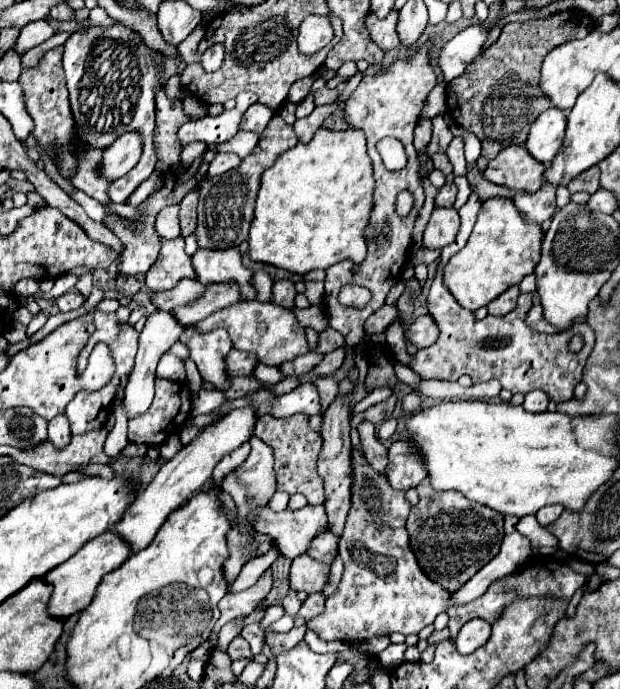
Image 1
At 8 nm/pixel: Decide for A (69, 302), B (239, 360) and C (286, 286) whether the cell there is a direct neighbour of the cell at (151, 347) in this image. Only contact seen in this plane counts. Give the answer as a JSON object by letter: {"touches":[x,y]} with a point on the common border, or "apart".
{"A":"apart","B":"apart","C":"apart"}

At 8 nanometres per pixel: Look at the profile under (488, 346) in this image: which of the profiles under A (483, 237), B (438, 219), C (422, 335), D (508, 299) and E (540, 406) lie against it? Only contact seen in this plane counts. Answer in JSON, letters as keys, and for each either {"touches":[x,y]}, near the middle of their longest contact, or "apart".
{"A":{"touches":[450,258]},"B":{"touches":[456,233]},"C":{"touches":[438,332]},"D":{"touches":[510,311]},"E":{"touches":[540,390]}}

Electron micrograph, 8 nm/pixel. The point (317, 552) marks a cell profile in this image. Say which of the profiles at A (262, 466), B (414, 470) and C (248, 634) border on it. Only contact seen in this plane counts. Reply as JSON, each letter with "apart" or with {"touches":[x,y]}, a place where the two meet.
{"A":"apart","B":"apart","C":"apart"}

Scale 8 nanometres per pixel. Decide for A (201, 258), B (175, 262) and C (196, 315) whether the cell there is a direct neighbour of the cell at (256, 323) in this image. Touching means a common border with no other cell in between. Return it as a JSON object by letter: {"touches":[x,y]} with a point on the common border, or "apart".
{"A":{"touches":[247,300]},"B":"apart","C":{"touches":[216,310]}}

